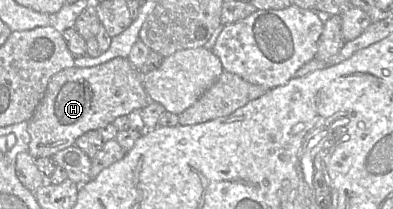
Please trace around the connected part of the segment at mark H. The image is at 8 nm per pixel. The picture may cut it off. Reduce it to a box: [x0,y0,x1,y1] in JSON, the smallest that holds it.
[28,57,149,159]

